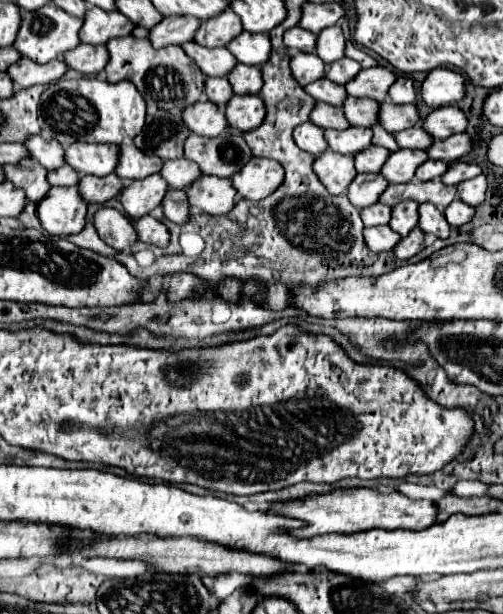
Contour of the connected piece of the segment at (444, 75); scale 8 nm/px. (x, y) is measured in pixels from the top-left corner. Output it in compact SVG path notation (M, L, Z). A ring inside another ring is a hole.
M444 67L432 69L420 87L420 97L430 109L460 101L464 97L464 77Z

